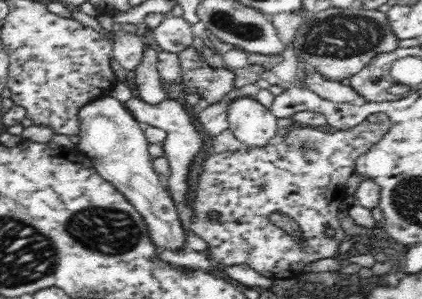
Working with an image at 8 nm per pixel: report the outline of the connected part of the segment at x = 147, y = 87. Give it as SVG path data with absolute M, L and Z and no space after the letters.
M146 44L142 61L136 66L138 98L156 105L167 100L166 93L162 90L162 80L156 70L158 51L151 44Z

